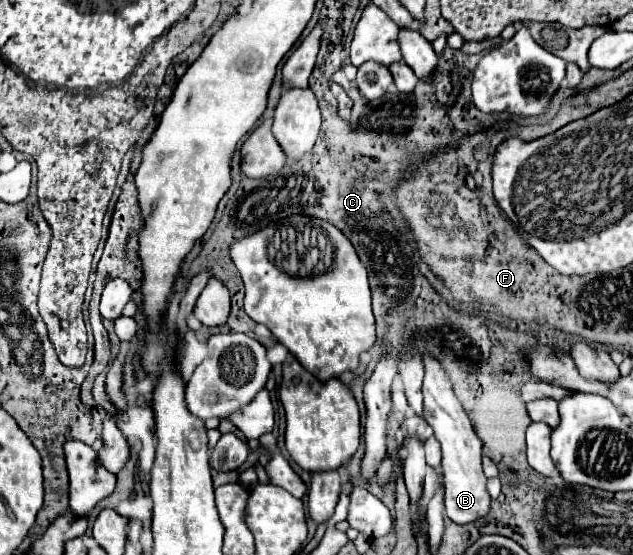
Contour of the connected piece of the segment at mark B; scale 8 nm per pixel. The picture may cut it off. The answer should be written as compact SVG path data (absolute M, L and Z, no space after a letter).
M429 353L425 361L425 379L423 379L423 397L425 397L425 421L433 427L435 439L443 449L443 479L445 479L445 513L451 521L465 525L485 517L491 511L491 495L485 489L487 477L481 471L481 441L475 435L467 413L463 411L459 399L455 397L451 383L435 357Z

